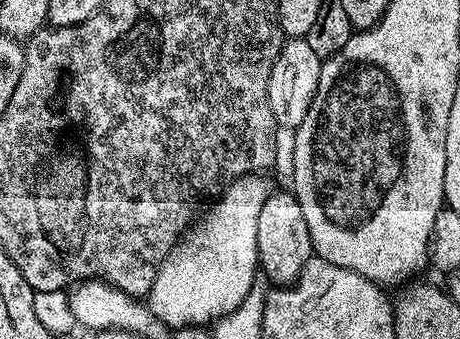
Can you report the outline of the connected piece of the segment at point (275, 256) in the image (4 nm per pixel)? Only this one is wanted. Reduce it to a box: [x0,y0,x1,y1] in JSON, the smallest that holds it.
[256,190,314,287]

